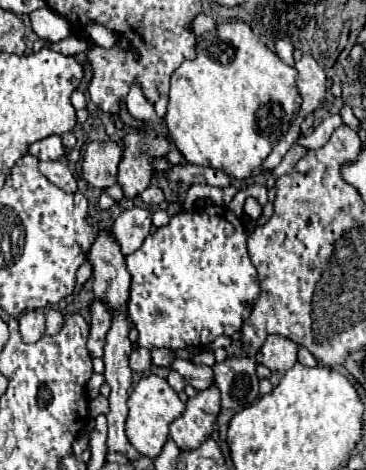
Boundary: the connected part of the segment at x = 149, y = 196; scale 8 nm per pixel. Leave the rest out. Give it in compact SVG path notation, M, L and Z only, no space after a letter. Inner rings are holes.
M158 186L146 188L146 190L140 194L140 198L142 198L142 202L148 204L148 206L160 206L160 204L164 204L164 194L162 194L162 190L160 190Z

